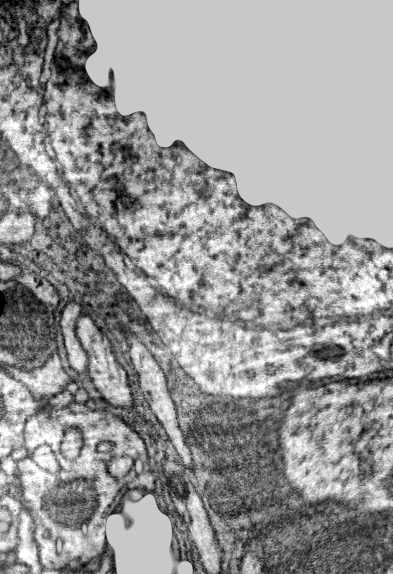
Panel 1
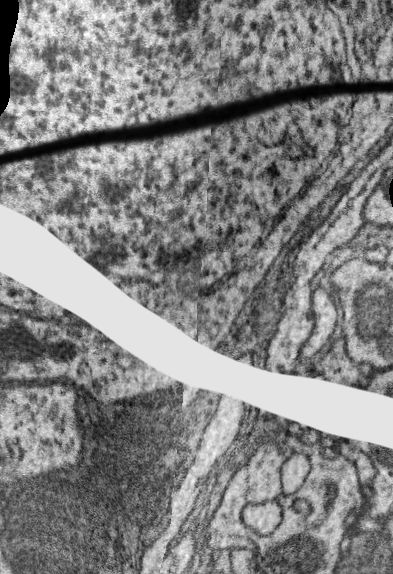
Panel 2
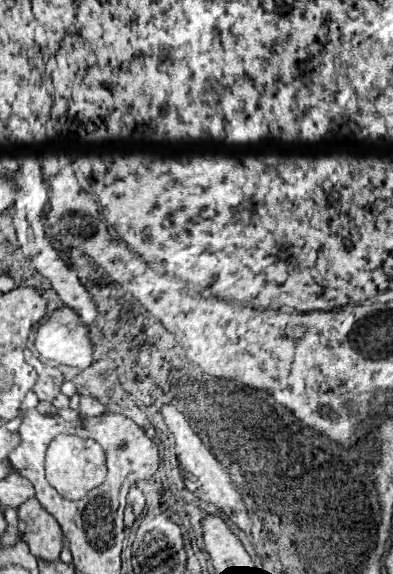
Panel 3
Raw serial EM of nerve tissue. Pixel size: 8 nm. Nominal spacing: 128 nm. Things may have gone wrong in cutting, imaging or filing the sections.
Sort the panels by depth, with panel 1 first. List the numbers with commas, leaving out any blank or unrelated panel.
1, 2, 3

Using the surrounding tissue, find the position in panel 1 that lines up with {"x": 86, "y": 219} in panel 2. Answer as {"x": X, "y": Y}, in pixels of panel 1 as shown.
{"x": 320, "y": 277}

